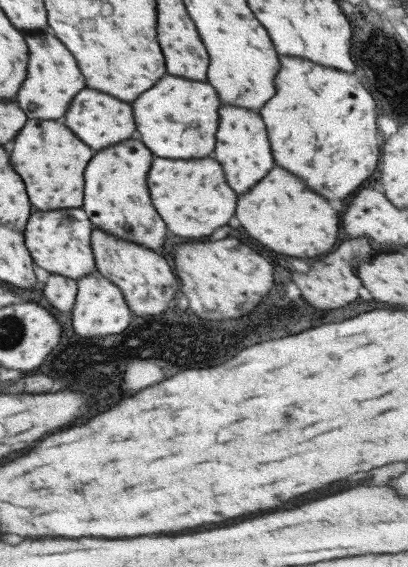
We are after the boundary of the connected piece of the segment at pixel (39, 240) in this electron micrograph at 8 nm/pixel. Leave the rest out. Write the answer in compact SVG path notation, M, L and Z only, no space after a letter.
M58 209L48 213L32 213L24 229L24 243L32 261L50 274L64 275L74 281L95 270L90 247L92 223L82 209Z

